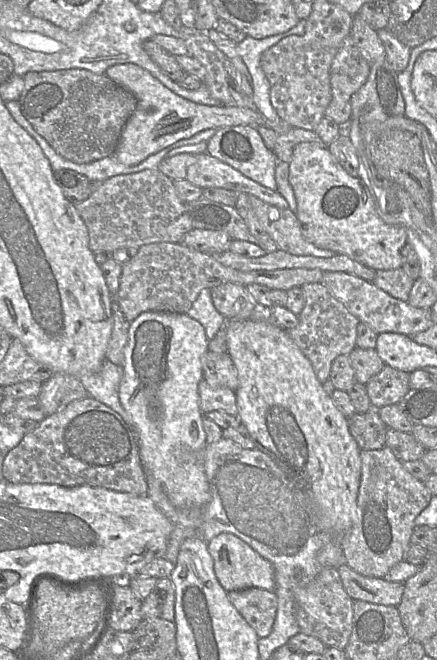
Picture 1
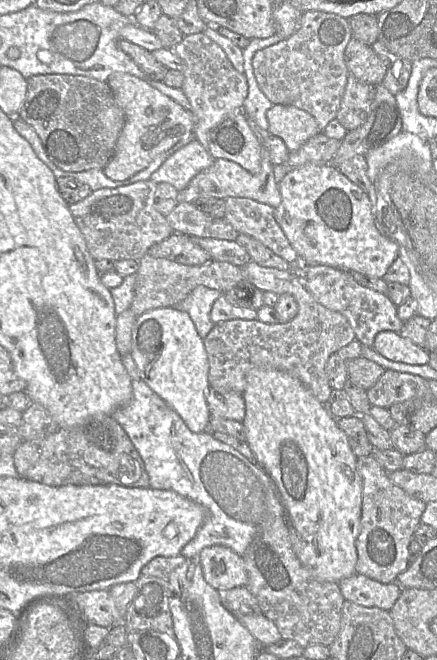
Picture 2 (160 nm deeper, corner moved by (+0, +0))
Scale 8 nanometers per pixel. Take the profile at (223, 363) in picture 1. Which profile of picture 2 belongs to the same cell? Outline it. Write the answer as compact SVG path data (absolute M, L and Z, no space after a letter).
M209 386L207 403L211 416L242 422L245 417L243 395L234 391L221 393Z

